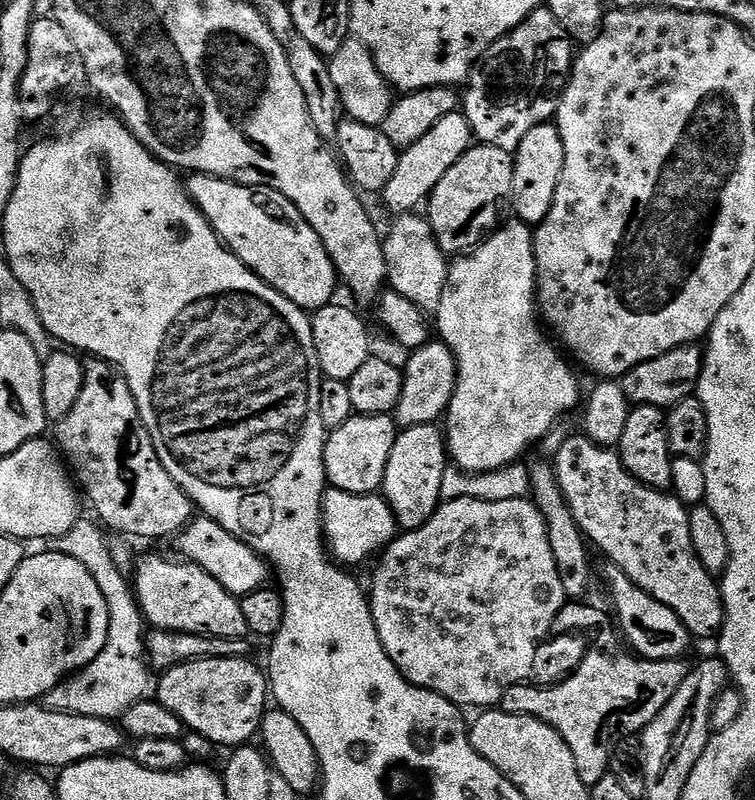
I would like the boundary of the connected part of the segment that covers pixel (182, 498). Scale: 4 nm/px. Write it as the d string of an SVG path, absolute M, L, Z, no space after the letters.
M88 358L84 360L84 381L82 382L82 394L78 394L78 402L74 402L74 410L70 410L70 414L66 414L66 418L62 418L56 425L56 436L54 435L55 443L58 445L59 451L62 453L63 459L66 461L67 467L70 469L71 475L74 477L75 483L79 485L82 489L83 495L86 497L88 495L88 500L92 503L92 508L97 512L98 515L101 516L103 523L107 525L109 528L112 527L114 531L121 532L124 536L141 536L144 540L160 540L163 536L169 536L169 538L175 537L179 534L182 529L186 527L186 525L193 519L194 516L194 505L192 503L192 499L185 494L184 491L178 486L178 482L174 482L174 478L170 478L170 474L166 470L166 466L162 466L162 462L158 458L158 454L156 453L156 447L154 446L154 442L152 441L152 435L148 433L148 427L144 425L142 422L142 418L140 417L140 411L138 410L138 406L134 402L134 394L130 390L130 386L126 382L126 378L120 373L120 369L114 367L112 364L109 364L106 360L101 360L99 358Z

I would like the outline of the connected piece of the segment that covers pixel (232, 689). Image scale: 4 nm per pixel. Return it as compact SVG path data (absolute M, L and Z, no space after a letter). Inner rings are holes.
M239 656L238 658L206 658L176 664L161 675L164 676L161 680L159 677L154 688L155 699L159 700L162 706L166 706L166 710L174 710L189 733L206 737L213 746L247 745L251 741L248 739L259 733L260 721L264 719L265 711L269 707L270 680L265 669L263 672L254 661L255 659Z

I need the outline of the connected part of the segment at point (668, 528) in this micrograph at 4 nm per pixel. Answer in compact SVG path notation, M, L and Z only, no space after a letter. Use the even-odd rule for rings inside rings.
M583 434L570 437L557 450L554 467L558 486L585 537L595 547L597 544L609 556L607 559L624 571L626 578L630 578L639 588L646 590L646 594L662 602L662 606L670 606L670 610L674 610L674 614L682 618L686 630L693 637L715 637L724 625L724 599L717 577L711 576L706 566L698 562L694 542L690 542L690 518L686 505L675 494L638 482L638 478L624 469L619 451L604 448Z

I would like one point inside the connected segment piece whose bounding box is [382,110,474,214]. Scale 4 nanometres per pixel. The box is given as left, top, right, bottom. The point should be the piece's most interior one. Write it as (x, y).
(421, 167)

